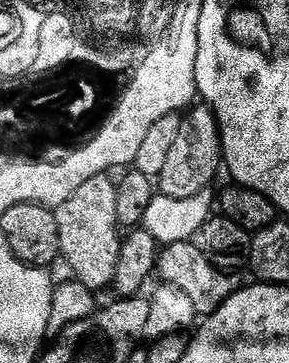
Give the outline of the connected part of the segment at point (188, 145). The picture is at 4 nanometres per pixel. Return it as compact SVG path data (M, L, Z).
M194 107L182 119L179 135L175 137L175 142L171 145L167 163L163 165L159 177L159 192L167 198L195 198L195 194L204 192L210 187L209 183L216 178L217 171L222 171L223 157L217 120L208 107L200 107Z

